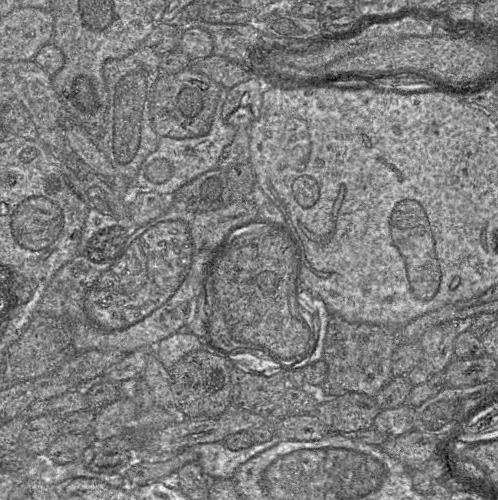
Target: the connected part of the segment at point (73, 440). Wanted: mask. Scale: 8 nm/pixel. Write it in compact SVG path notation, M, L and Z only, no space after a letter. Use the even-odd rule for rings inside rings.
M61 434L47 449L46 454L56 464L67 464L80 460L84 451L93 444L87 434Z

